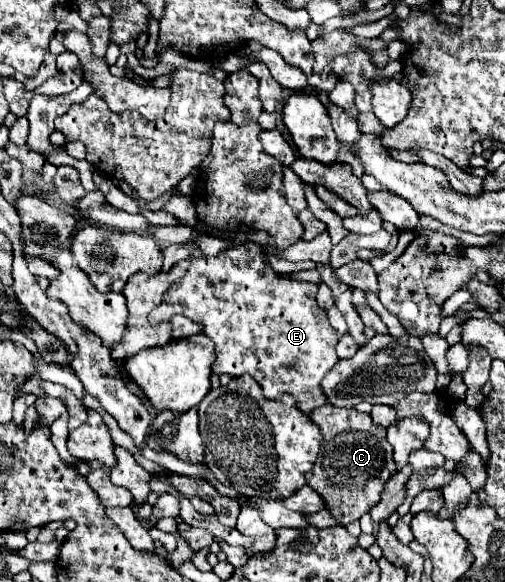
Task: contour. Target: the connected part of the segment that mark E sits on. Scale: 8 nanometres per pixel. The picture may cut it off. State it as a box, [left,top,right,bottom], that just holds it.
[148,242,338,414]

